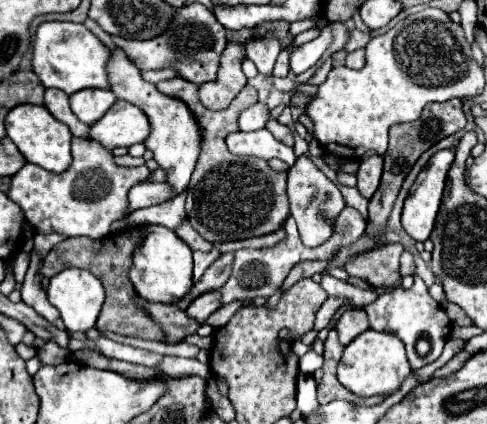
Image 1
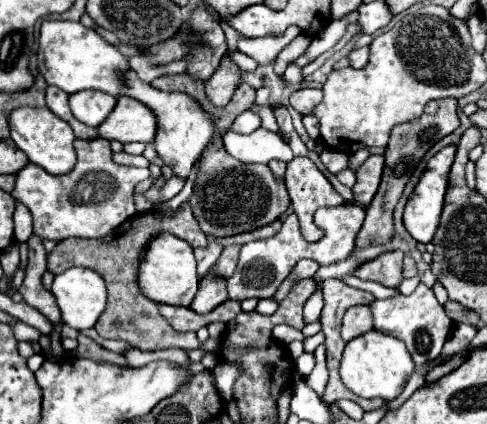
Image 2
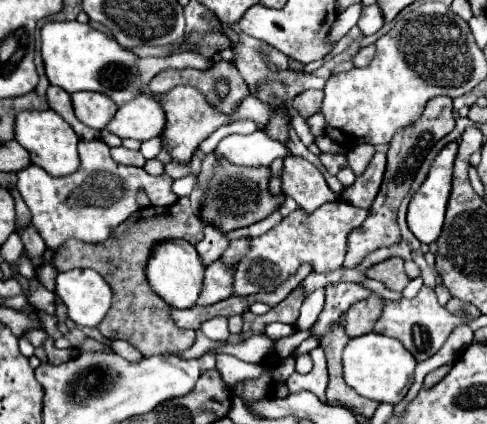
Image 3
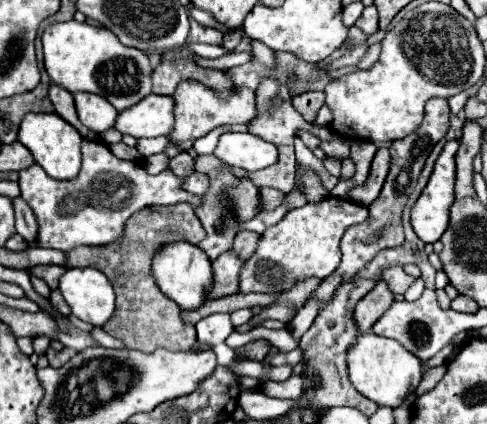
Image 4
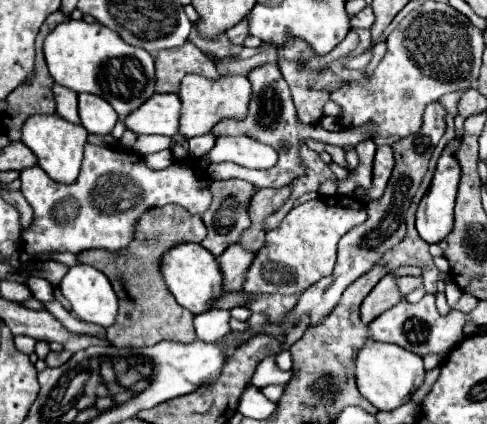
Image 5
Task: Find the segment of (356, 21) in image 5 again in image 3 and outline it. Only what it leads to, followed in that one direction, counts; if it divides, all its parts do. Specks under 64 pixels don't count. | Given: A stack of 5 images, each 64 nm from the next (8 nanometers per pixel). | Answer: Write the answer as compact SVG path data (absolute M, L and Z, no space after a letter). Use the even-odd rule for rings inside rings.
M376 3L362 6L362 13L358 20L358 28L362 30L362 34L370 36L378 32L382 26L384 26L384 18L379 6Z

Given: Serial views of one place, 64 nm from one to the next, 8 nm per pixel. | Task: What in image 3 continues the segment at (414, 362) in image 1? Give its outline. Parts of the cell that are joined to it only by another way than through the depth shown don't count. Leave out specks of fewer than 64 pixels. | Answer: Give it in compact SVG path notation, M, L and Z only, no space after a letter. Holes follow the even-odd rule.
M422 286L420 288L420 294L416 298L402 298L402 300L388 300L384 302L384 308L382 308L382 314L374 326L374 332L378 334L386 334L386 336L392 336L392 338L398 338L408 352L412 352L412 356L422 362L426 358L430 358L432 354L436 354L442 344L446 342L446 338L450 336L450 332L462 324L464 318L460 316L454 316L450 314L444 306L438 304L436 300L436 294L432 288L426 288Z

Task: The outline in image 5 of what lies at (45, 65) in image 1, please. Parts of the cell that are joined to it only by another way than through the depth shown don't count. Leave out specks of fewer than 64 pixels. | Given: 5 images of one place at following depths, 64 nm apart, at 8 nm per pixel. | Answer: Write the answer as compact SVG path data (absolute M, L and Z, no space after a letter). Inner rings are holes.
M66 20L58 24L44 38L44 56L50 76L56 84L62 84L74 92L88 92L102 96L118 112L118 124L110 136L120 140L124 134L124 116L136 110L144 100L154 94L154 60L148 52L124 44L116 32L102 24L88 24L84 20Z

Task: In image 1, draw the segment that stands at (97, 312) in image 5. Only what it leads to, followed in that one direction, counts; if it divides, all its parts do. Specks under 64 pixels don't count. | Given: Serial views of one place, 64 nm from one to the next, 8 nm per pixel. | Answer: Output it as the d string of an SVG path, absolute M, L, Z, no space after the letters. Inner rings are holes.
M68 268L68 270L62 270L58 274L54 274L50 278L50 284L48 284L48 300L54 308L58 308L64 324L68 330L90 330L96 326L96 318L100 314L100 308L104 304L104 288L102 288L102 282L92 276L90 272L84 272L84 270L78 270L78 268Z

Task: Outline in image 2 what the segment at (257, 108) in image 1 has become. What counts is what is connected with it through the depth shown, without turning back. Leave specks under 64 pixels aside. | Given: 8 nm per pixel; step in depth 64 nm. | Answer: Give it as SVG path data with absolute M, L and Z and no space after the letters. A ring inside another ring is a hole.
M246 110L242 112L236 120L234 120L234 126L232 126L232 132L240 132L240 134L248 134L248 132L254 132L256 128L260 128L260 116L252 110Z

